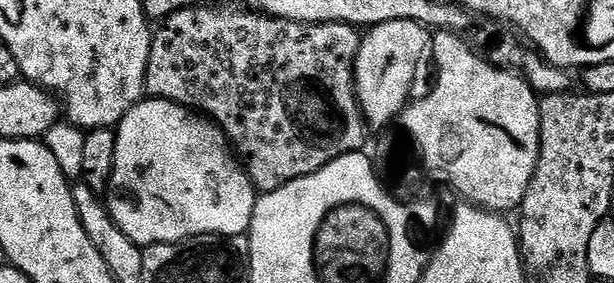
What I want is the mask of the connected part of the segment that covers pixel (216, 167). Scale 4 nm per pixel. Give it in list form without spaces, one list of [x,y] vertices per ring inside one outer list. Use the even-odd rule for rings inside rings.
[[[144,98],[125,114],[115,132],[117,150],[105,203],[117,226],[135,244],[179,244],[194,236],[241,236],[251,231],[257,189],[214,120],[171,100]]]

